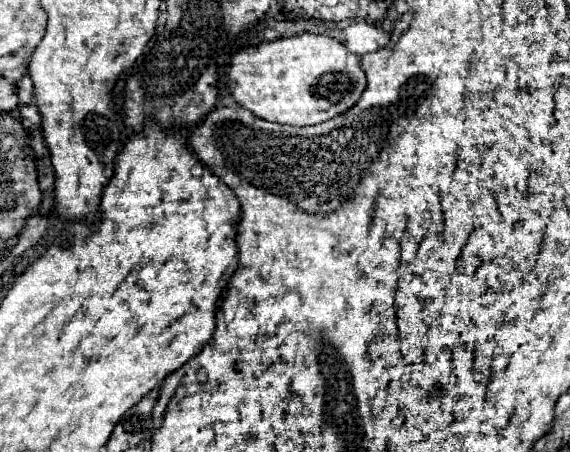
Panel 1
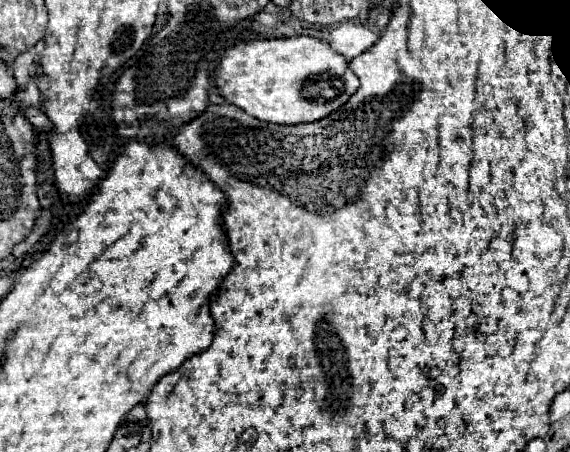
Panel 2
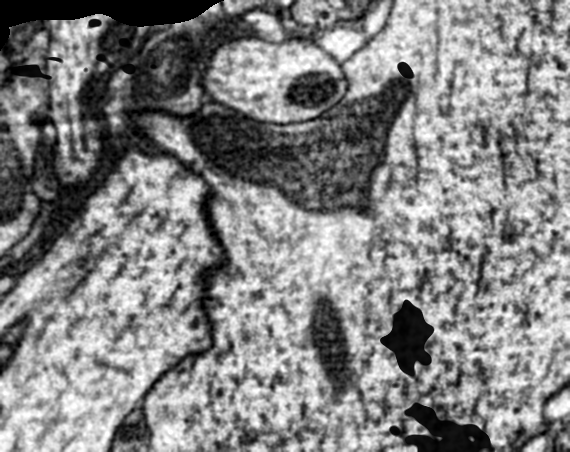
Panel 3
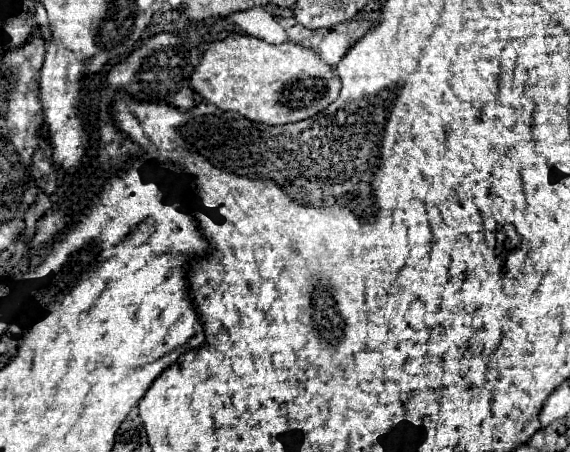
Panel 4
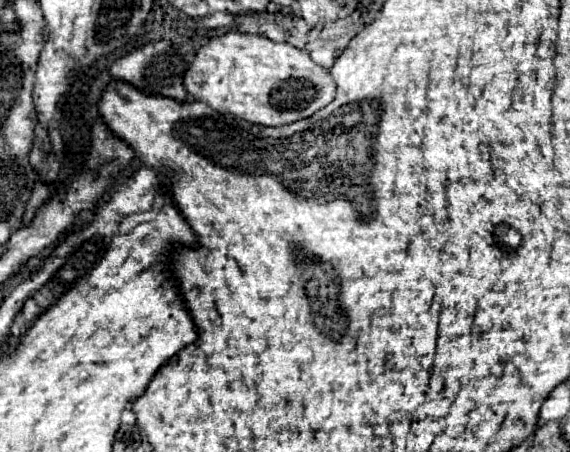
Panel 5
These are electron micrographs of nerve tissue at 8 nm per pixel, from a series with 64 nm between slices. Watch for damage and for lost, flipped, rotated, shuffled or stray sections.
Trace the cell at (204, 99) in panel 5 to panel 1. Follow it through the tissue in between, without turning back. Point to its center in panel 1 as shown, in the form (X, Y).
(306, 79)

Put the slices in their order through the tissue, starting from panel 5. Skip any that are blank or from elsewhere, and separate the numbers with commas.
5, 4, 3, 2, 1

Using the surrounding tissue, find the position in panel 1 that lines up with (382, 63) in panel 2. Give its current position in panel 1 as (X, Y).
(382, 63)

